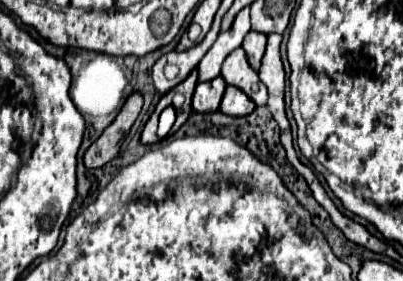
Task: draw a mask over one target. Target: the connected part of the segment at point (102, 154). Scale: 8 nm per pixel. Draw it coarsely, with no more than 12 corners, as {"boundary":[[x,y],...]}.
{"boundary":[[141,92],[129,94],[117,118],[87,148],[85,166],[101,168],[121,148],[143,108]]}

